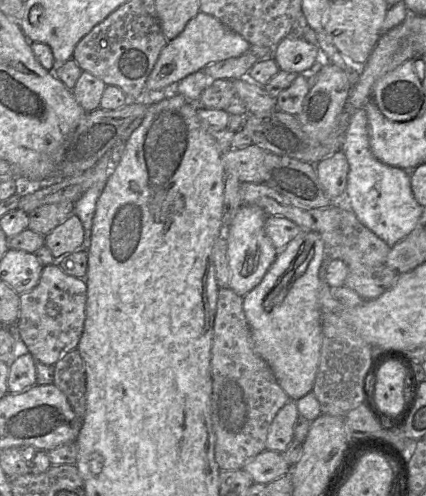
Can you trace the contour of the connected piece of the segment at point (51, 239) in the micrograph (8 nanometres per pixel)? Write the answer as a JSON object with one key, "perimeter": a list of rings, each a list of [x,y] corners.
{"perimeter":[[[73,213],[44,237],[45,246],[57,261],[66,254],[82,249],[84,228],[79,217]]]}

